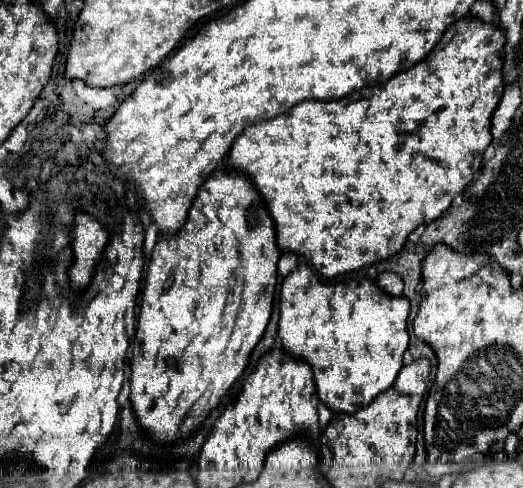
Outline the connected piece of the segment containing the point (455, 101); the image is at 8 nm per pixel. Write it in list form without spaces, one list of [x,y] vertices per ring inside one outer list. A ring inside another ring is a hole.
[[[464,17],[456,21],[456,25],[448,27],[444,37],[440,39],[440,45],[428,53],[428,59],[416,63],[412,69],[406,69],[402,73],[396,73],[390,81],[384,85],[374,85],[362,91],[356,91],[340,101],[304,101],[294,105],[290,111],[286,111],[282,117],[276,117],[272,121],[262,121],[256,125],[250,125],[236,137],[228,159],[226,159],[226,169],[244,173],[252,177],[254,187],[262,195],[270,217],[274,219],[276,227],[276,243],[282,253],[296,253],[306,259],[306,263],[316,269],[324,279],[334,279],[340,275],[346,275],[350,271],[358,271],[362,267],[370,267],[376,261],[388,259],[396,255],[404,243],[406,237],[422,223],[428,223],[432,219],[438,219],[450,205],[452,199],[462,193],[462,189],[472,181],[472,177],[480,171],[480,163],[484,157],[486,147],[492,141],[490,133],[490,117],[496,105],[502,99],[504,93],[504,83],[502,83],[502,47],[504,47],[504,33],[490,23],[482,23],[472,17]]]

